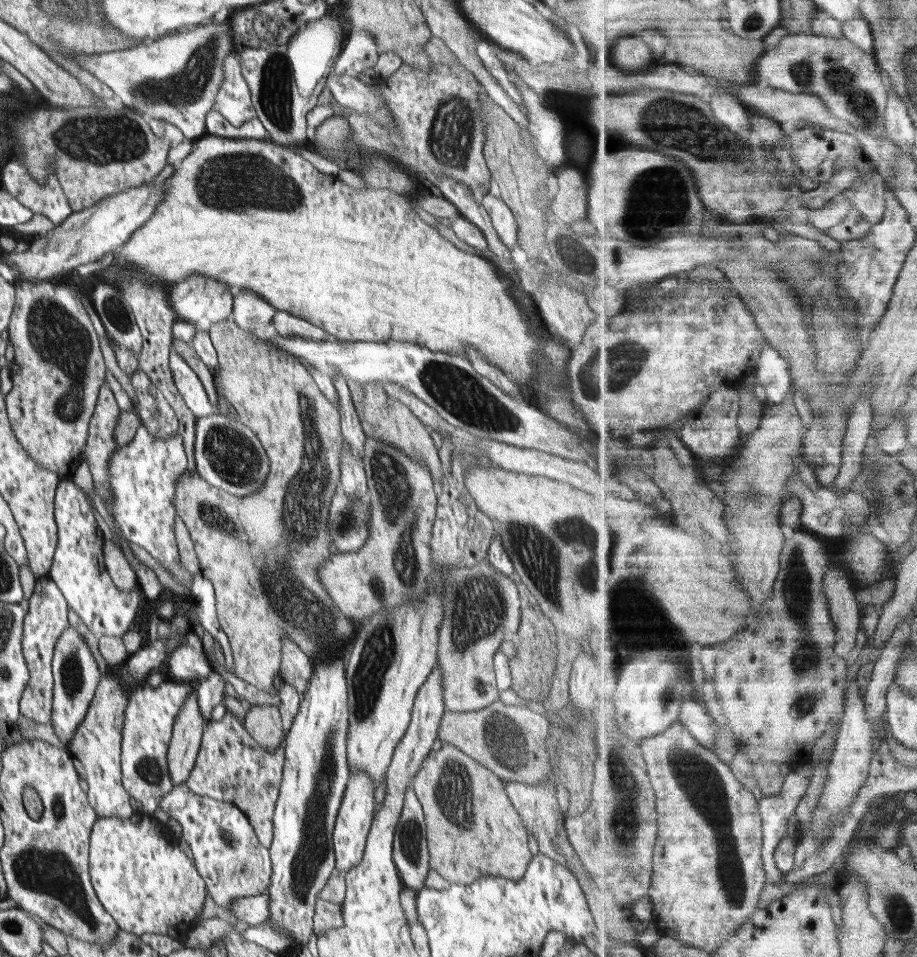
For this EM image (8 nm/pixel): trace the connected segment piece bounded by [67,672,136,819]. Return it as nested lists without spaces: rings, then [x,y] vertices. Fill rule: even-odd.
[[[106,673],[100,679],[88,712],[76,727],[74,737],[67,747],[76,772],[89,786],[87,799],[98,817],[128,819],[136,812],[132,809],[132,804],[129,804],[130,796],[123,787],[121,773],[122,728],[131,691],[126,685],[122,685],[118,674]]]

